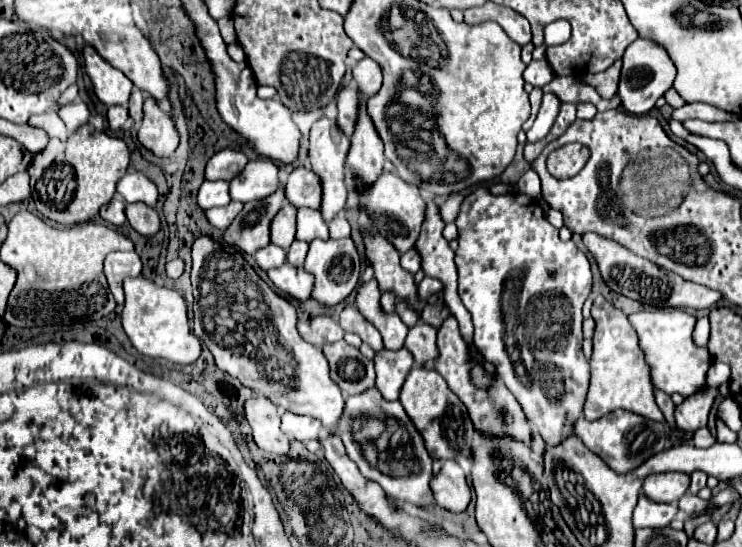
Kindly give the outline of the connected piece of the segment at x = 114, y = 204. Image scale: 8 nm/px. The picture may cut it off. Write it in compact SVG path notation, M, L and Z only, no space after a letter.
M115 195L113 199L111 199L111 203L107 203L107 205L103 205L101 207L101 217L107 221L107 223L111 223L111 225L123 225L127 219L125 219L125 201L119 197L119 195Z

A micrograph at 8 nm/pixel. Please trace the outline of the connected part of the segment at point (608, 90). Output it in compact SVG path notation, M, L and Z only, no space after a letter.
M615 61L607 71L587 75L583 81L591 87L597 89L601 97L613 97L617 93L617 83L619 83L619 71L621 71L621 61Z

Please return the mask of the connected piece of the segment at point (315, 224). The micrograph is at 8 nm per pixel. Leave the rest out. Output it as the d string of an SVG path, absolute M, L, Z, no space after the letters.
M299 209L297 211L297 241L305 241L311 243L313 239L329 239L329 231L327 231L327 223L323 223L323 219L319 217L317 209Z

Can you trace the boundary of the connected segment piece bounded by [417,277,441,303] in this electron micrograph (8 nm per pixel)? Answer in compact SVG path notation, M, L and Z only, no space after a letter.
M425 277L425 279L419 283L419 293L417 293L417 297L419 297L421 303L425 303L425 299L429 299L429 295L433 295L433 293L439 293L439 289L441 289L441 285L439 285L435 279Z

